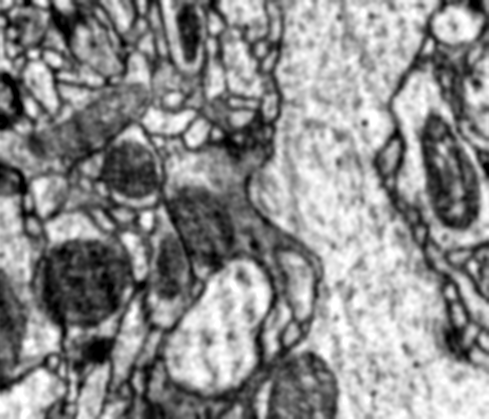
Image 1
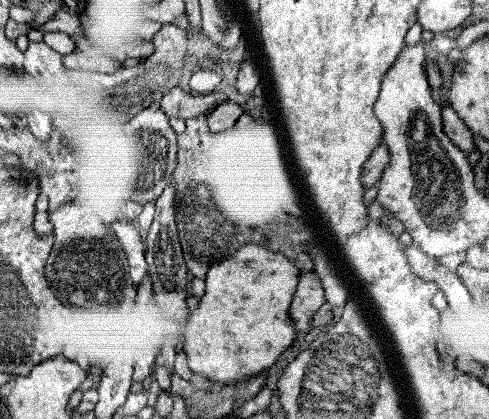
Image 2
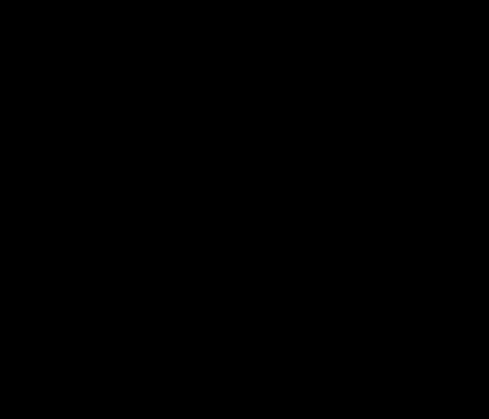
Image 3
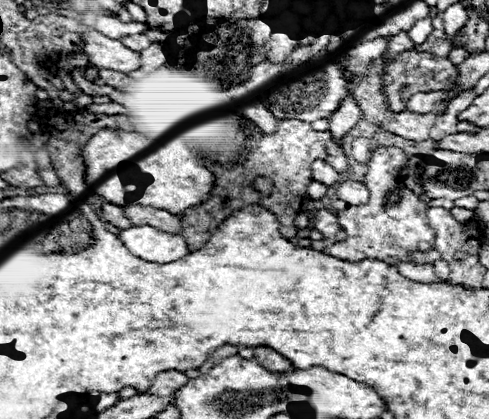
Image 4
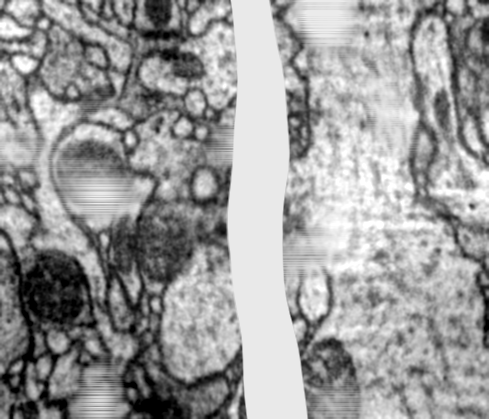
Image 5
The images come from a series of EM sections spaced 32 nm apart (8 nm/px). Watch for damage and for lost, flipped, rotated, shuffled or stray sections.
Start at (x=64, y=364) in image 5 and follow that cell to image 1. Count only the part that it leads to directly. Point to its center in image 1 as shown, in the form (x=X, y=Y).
(x=94, y=392)

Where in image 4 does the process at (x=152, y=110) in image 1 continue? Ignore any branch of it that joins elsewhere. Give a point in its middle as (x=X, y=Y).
(x=345, y=117)

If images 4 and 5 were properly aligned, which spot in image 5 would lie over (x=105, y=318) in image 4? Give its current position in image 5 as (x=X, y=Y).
(x=407, y=318)

